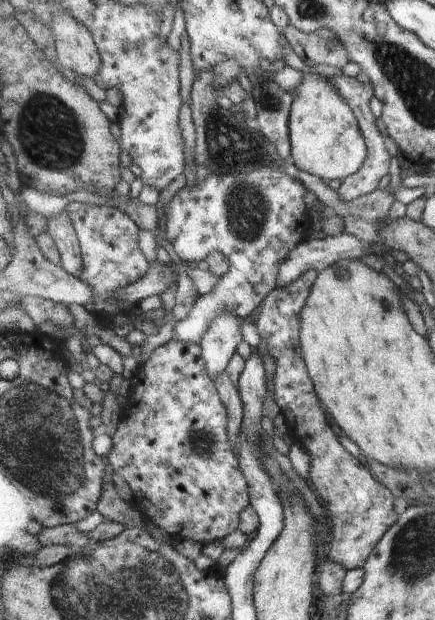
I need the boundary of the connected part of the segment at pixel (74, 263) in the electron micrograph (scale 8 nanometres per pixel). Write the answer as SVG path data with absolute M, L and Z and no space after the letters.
M66 213L50 219L49 232L56 240L56 243L58 243L63 257L63 268L68 273L80 277L82 271L84 271L83 249L72 219Z

